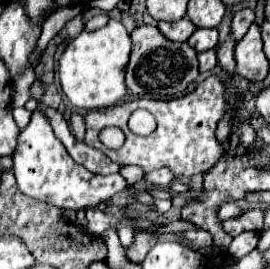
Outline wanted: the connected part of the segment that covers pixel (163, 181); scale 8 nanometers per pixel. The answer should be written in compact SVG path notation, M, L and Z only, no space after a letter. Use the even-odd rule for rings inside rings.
M163 169L163 171L153 171L153 173L149 173L147 175L147 181L151 183L151 185L167 185L169 181L173 179L173 175L167 171L167 169Z

